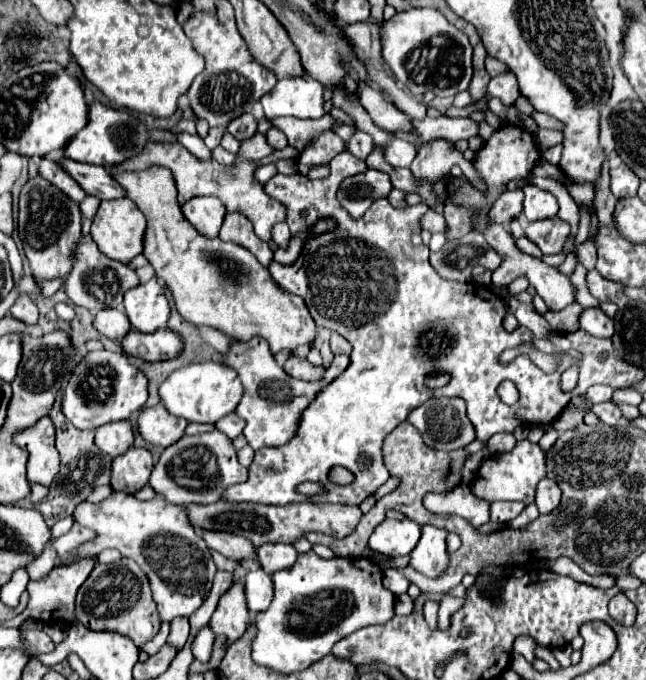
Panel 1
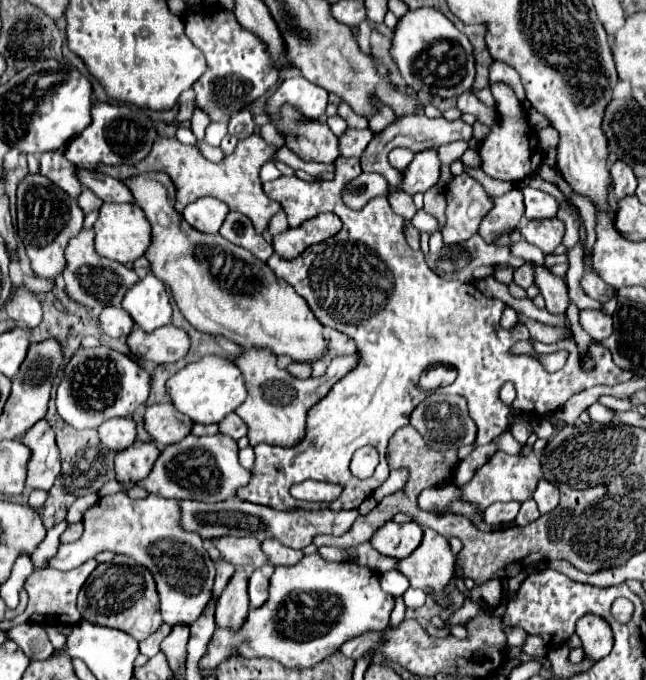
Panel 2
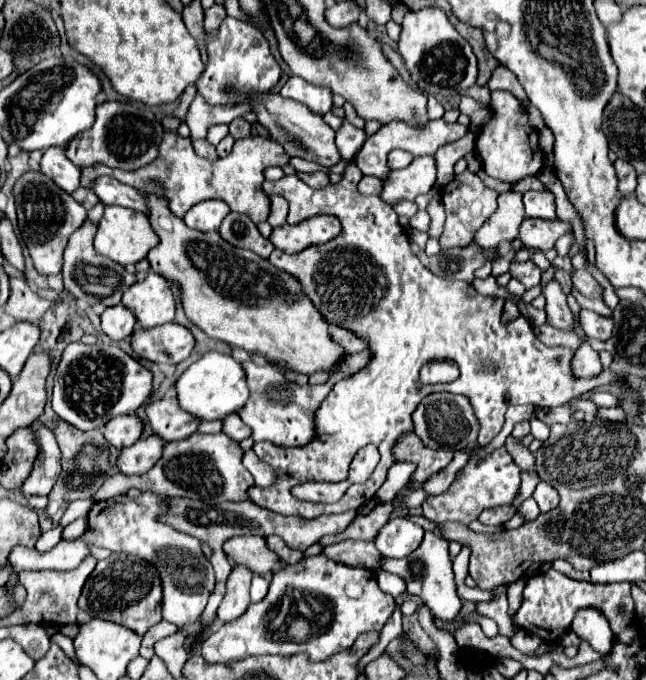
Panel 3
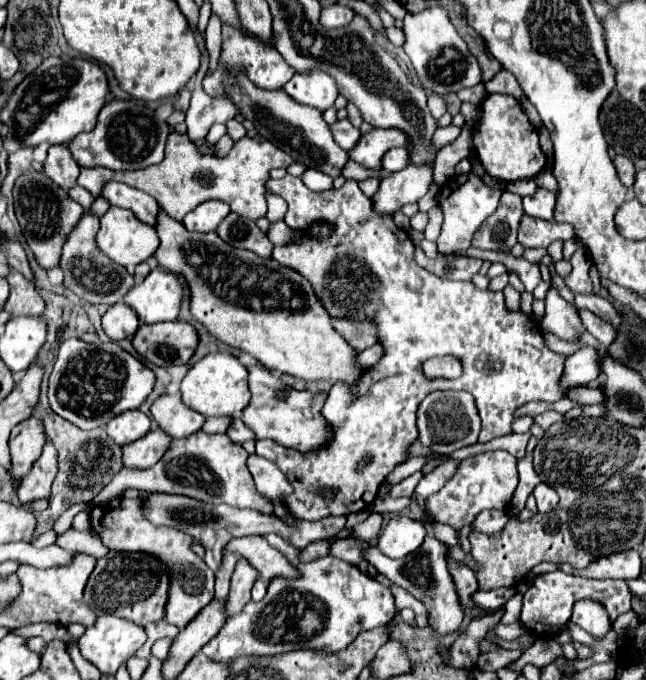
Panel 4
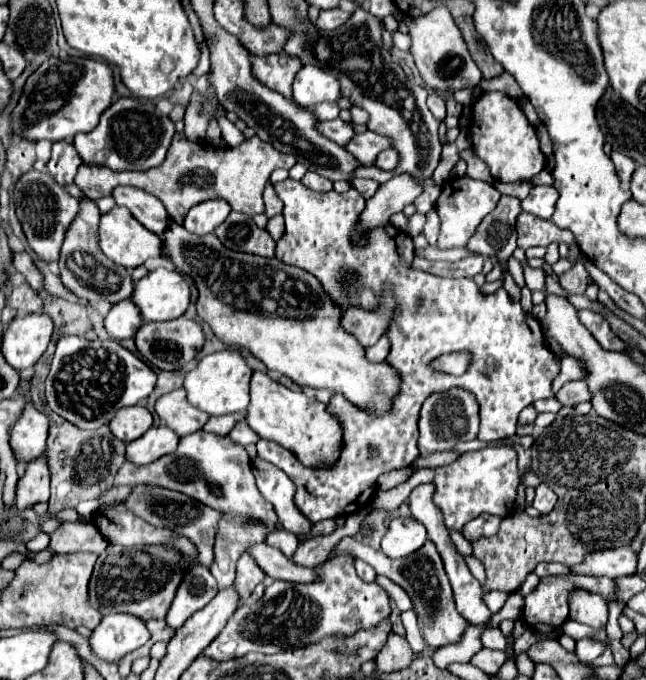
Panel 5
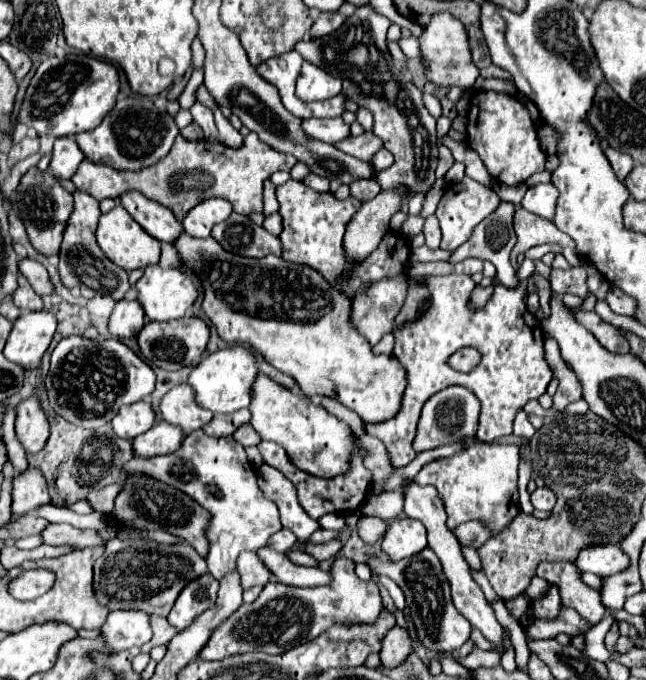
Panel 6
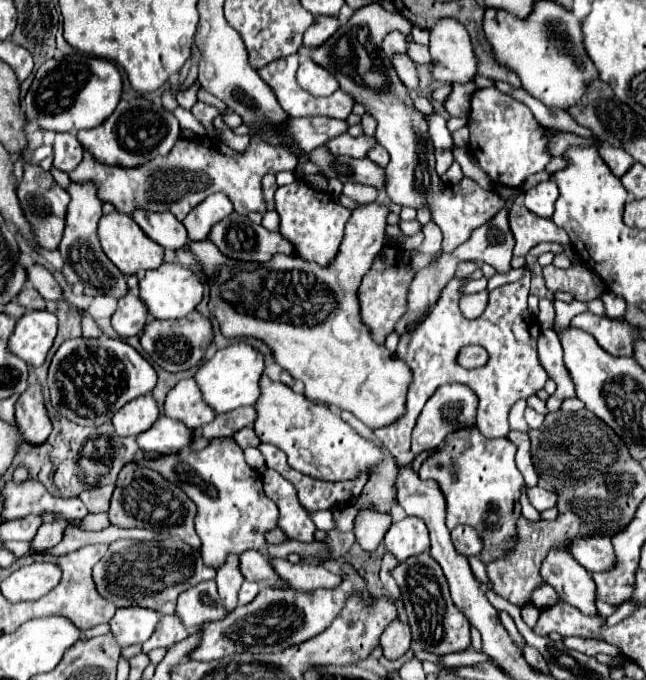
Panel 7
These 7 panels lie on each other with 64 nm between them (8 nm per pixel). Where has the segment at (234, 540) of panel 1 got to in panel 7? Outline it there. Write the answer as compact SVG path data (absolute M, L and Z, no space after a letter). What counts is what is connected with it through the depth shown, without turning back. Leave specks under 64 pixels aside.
M268 556L276 574L296 590L312 592L316 588L336 588L340 584L340 576L328 572L320 564L290 564L284 558Z

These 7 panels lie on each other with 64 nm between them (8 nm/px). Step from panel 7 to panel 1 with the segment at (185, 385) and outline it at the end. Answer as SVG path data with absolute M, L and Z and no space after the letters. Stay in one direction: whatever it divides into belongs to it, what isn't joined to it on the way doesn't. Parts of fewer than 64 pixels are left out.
M162 404L154 408L146 408L138 416L138 430L142 438L148 444L160 446L160 448L168 448L170 444L180 440L184 436L186 424L188 424L186 420L170 416Z

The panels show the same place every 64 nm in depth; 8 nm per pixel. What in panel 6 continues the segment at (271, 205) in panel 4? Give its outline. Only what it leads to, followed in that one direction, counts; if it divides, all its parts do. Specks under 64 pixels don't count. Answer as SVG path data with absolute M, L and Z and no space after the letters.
M266 180L264 182L264 214L266 216L278 212L278 208L280 208L280 204L278 204L278 200L274 196L274 190L276 190L276 186L270 180Z

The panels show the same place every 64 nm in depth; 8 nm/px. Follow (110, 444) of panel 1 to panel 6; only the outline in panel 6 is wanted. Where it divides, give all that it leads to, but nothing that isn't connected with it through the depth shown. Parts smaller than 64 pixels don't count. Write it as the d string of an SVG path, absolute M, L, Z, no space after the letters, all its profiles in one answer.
M136 402L120 408L120 412L112 418L114 434L124 440L134 440L142 432L154 426L154 410L148 402Z

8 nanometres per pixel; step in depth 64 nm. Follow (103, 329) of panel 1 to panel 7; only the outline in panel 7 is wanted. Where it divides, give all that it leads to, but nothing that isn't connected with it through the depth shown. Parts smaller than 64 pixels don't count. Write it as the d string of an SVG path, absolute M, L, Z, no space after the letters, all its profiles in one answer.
M126 294L118 300L118 308L112 316L112 328L118 332L118 336L138 336L144 330L144 324L148 320L148 310L144 308L144 302L136 296Z

